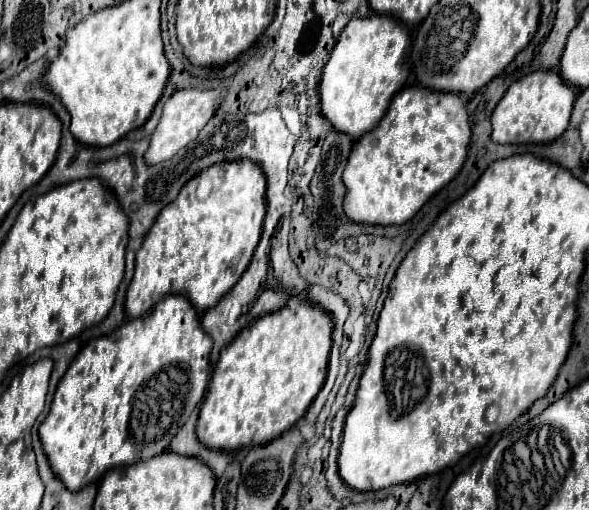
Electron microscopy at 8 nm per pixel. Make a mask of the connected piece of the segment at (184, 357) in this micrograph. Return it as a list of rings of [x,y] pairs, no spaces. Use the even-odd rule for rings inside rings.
[[[168,294],[148,314],[124,322],[112,334],[92,338],[72,360],[58,384],[52,406],[40,424],[40,440],[54,474],[72,492],[88,482],[98,482],[106,470],[158,456],[168,450],[170,440],[184,426],[196,404],[202,402],[208,380],[212,338],[202,330],[200,320],[188,298]]]

